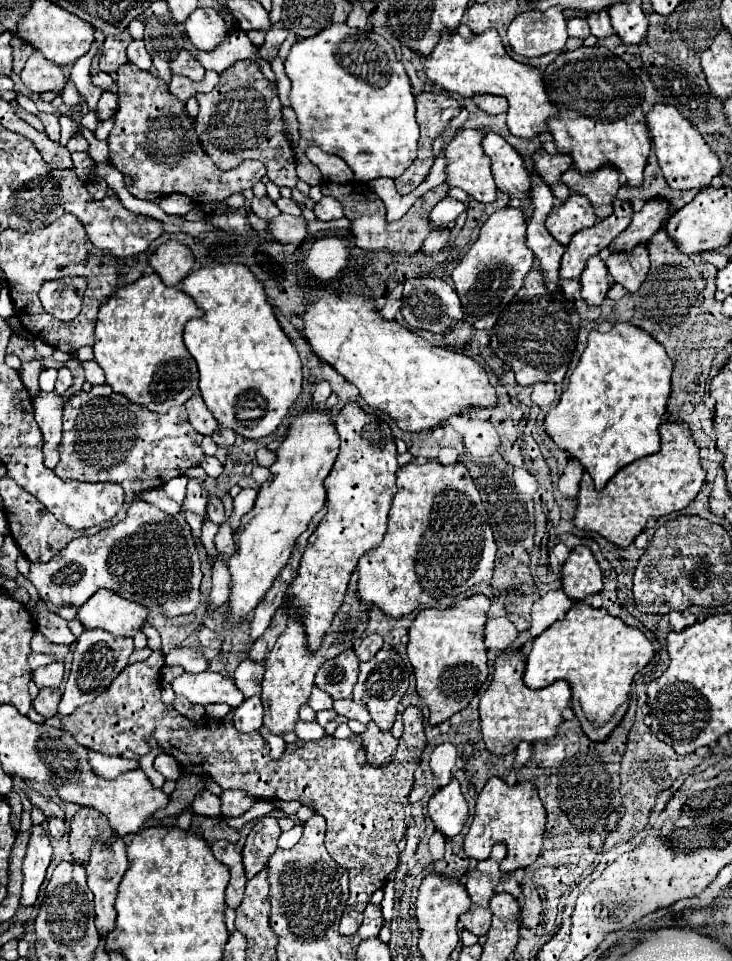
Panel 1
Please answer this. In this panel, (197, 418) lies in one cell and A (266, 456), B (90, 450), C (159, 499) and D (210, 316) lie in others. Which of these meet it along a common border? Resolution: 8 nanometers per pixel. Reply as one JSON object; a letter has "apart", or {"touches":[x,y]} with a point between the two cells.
{"A":"apart","B":{"touches":[191,423]},"C":"apart","D":{"touches":[209,408]}}

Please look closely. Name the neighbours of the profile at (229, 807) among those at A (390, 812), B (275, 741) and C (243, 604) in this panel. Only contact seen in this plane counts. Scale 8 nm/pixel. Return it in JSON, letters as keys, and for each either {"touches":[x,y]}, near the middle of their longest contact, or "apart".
{"A":{"touches":[243,791]},"B":"apart","C":"apart"}

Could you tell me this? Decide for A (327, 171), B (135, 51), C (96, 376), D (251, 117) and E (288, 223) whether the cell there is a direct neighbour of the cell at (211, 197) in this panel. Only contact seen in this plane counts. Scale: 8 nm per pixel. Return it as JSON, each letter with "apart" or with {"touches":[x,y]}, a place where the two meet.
{"A":"apart","B":{"touches":[137,66]},"C":"apart","D":{"touches":[213,160]},"E":"apart"}

